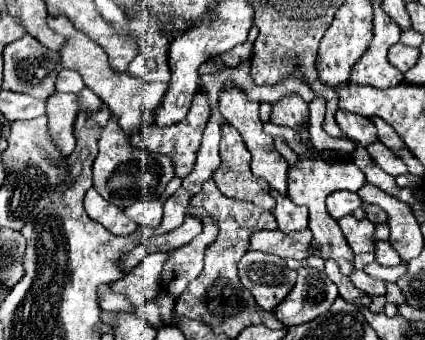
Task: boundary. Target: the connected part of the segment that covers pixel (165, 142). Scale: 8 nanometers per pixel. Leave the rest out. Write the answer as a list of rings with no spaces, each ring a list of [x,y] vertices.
[[[197,92],[193,96],[193,104],[185,116],[185,120],[177,122],[177,124],[171,124],[171,126],[157,126],[157,124],[149,124],[149,126],[143,126],[139,134],[135,134],[131,138],[131,144],[141,148],[141,150],[149,150],[149,152],[157,152],[157,154],[163,154],[167,158],[173,160],[173,166],[175,166],[175,176],[183,178],[187,176],[191,170],[193,170],[193,162],[195,162],[195,152],[201,144],[201,136],[203,136],[203,130],[205,130],[205,124],[211,116],[211,106],[209,106],[209,100],[207,100],[207,94],[205,92]]]

